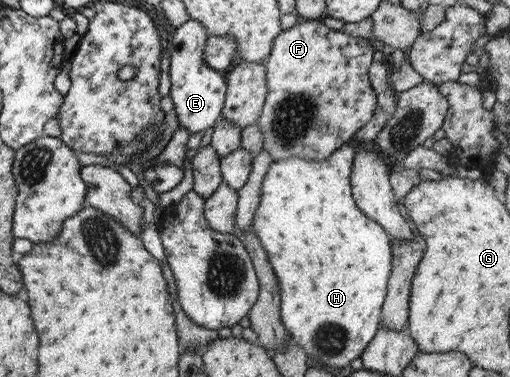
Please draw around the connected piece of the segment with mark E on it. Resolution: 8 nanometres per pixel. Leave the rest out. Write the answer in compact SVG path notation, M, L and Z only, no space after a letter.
M188 19L184 24L177 26L168 44L170 55L170 86L169 95L172 100L172 108L178 120L178 126L186 128L188 134L204 132L214 126L216 118L221 115L224 104L226 84L224 73L207 68L204 64L204 41L208 34L200 26L200 22Z

